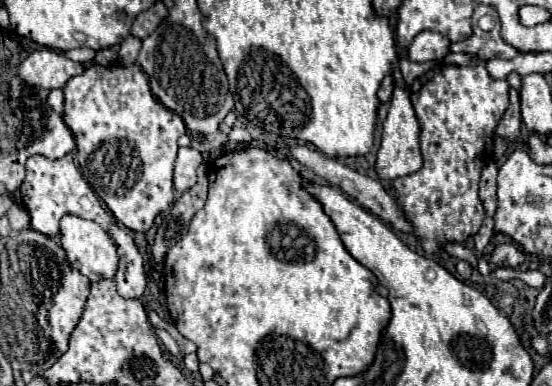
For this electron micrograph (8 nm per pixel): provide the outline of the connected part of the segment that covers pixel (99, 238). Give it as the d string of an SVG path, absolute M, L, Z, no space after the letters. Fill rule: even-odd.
M64 215L60 219L60 245L66 251L66 257L74 269L78 269L90 281L112 279L118 267L118 253L114 243L110 241L108 233L94 221L82 219L78 215Z

